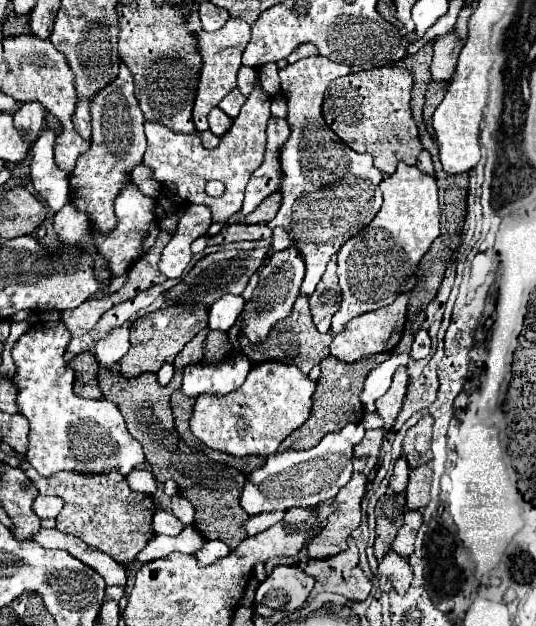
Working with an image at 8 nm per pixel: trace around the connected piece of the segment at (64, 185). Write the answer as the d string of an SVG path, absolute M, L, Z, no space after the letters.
M46 129L32 145L32 185L48 207L58 213L70 199L69 177L54 163L54 139L56 135Z

